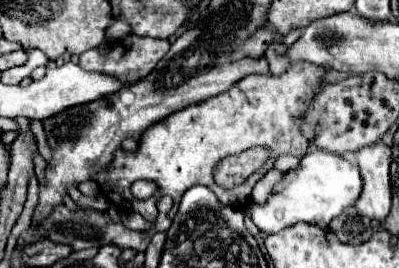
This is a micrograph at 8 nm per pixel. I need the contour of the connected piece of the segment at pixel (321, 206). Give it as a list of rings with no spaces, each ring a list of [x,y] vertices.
[[[311,150],[303,156],[301,164],[295,170],[283,174],[281,182],[273,188],[271,198],[265,204],[251,202],[247,212],[251,214],[253,224],[265,232],[275,234],[283,228],[295,226],[299,222],[307,222],[319,228],[329,228],[329,222],[339,216],[345,208],[353,206],[361,194],[361,176],[359,168],[337,154],[329,154],[325,150]]]

